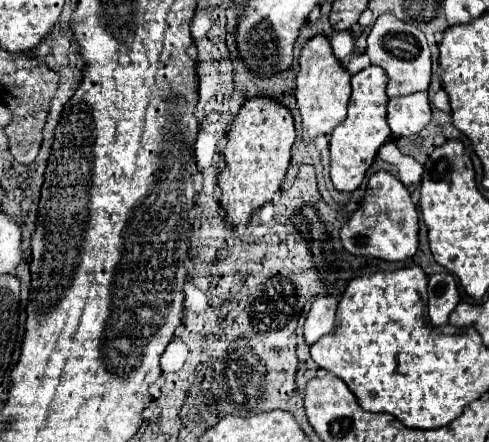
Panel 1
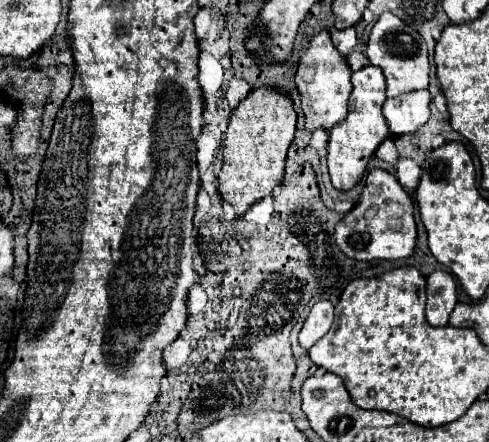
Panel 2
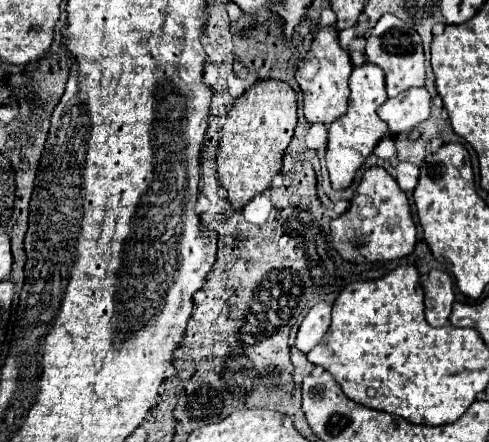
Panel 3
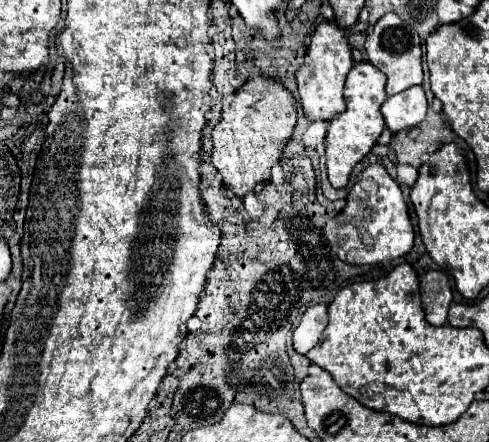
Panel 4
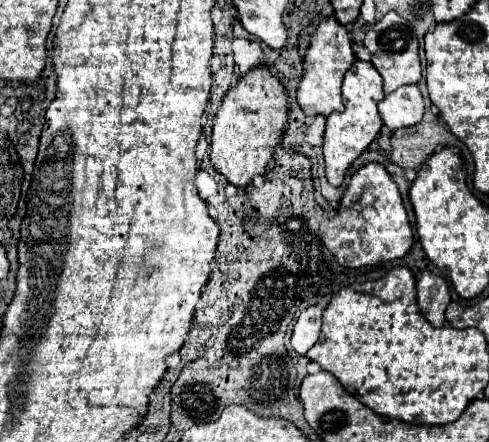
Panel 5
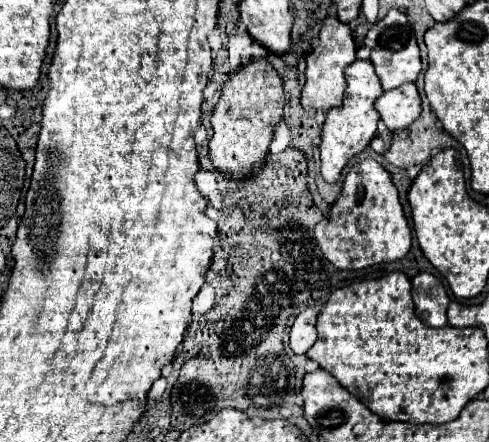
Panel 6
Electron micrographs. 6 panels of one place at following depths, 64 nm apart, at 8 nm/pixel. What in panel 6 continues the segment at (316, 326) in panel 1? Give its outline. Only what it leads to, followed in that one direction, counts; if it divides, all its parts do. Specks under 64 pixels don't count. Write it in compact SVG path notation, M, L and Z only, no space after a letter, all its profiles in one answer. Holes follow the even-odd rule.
M306 308L296 316L290 330L290 348L294 354L306 354L308 348L316 342L316 316L318 308Z

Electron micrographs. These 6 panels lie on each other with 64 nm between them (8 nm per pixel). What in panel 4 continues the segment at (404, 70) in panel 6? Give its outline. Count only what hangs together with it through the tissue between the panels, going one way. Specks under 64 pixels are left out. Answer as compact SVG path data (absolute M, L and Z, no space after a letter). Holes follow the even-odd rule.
M394 12L384 14L372 28L372 32L366 38L366 54L368 60L386 74L388 82L386 82L386 94L398 94L414 84L422 84L422 52L420 52L420 38L418 44L414 42L414 34L410 32L410 28L404 24L404 20L400 20L400 16L396 16Z

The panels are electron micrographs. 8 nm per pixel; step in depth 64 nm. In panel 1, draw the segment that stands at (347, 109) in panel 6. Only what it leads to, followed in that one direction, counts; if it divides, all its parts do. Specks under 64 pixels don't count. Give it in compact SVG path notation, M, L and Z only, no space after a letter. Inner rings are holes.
M368 66L352 76L348 118L340 126L336 126L330 136L330 178L334 188L340 192L352 192L362 184L364 174L376 158L378 148L392 138L386 122L386 82L388 76L380 66Z

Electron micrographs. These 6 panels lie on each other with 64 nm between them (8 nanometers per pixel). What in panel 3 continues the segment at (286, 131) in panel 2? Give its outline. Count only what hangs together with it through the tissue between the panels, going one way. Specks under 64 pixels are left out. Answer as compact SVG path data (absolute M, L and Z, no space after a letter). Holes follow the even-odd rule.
M258 80L238 96L220 128L216 166L220 186L228 190L234 208L272 186L272 176L282 168L282 154L290 144L296 126L296 92L276 80Z

